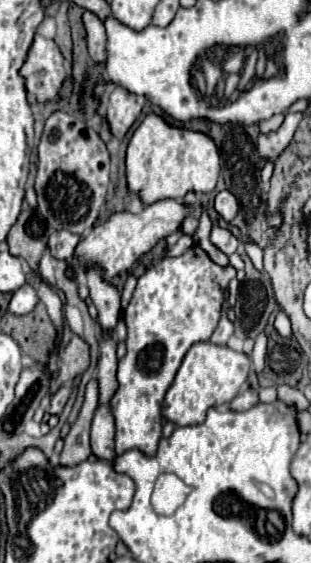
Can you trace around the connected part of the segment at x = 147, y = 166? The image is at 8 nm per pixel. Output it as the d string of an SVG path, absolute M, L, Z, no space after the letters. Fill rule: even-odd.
M148 113L134 131L126 151L128 189L136 193L144 205L160 199L182 199L188 191L210 193L220 175L220 155L216 143L206 135L166 123L156 113Z

